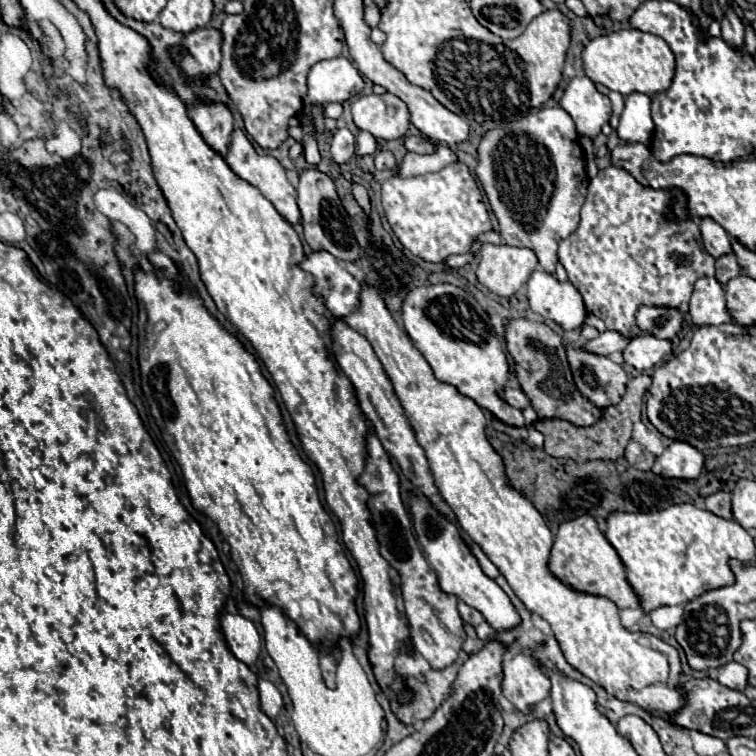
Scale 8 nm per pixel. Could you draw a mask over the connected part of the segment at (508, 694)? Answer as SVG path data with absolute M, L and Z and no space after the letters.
M516 653L504 661L504 697L522 713L540 703L550 693L550 679L530 653Z

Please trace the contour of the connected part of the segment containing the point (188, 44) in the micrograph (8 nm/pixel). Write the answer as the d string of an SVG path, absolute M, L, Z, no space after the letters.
M202 27L184 37L182 45L188 51L188 55L180 55L180 51L174 51L174 57L188 77L204 81L212 77L220 67L220 43L220 29Z

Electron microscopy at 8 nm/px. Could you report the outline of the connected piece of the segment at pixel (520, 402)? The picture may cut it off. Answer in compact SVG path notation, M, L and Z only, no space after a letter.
M508 387L508 389L500 391L500 397L502 397L508 405L512 405L512 407L516 407L516 409L524 409L524 407L530 405L528 397L526 397L520 389L512 389L512 387Z

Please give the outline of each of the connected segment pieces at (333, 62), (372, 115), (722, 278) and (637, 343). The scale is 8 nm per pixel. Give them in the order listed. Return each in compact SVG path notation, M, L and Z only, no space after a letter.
M334 57L320 61L310 69L306 101L312 105L342 103L358 95L364 89L364 81L354 63L346 57Z
M362 95L352 103L352 117L358 129L370 131L376 139L400 139L410 125L406 103L392 95Z
M722 255L716 259L716 279L720 283L728 283L732 277L738 277L742 273L740 265L736 263L734 255Z
M652 335L634 337L630 345L624 349L624 361L638 371L652 369L654 365L660 365L664 357L672 351L672 341L662 341Z

